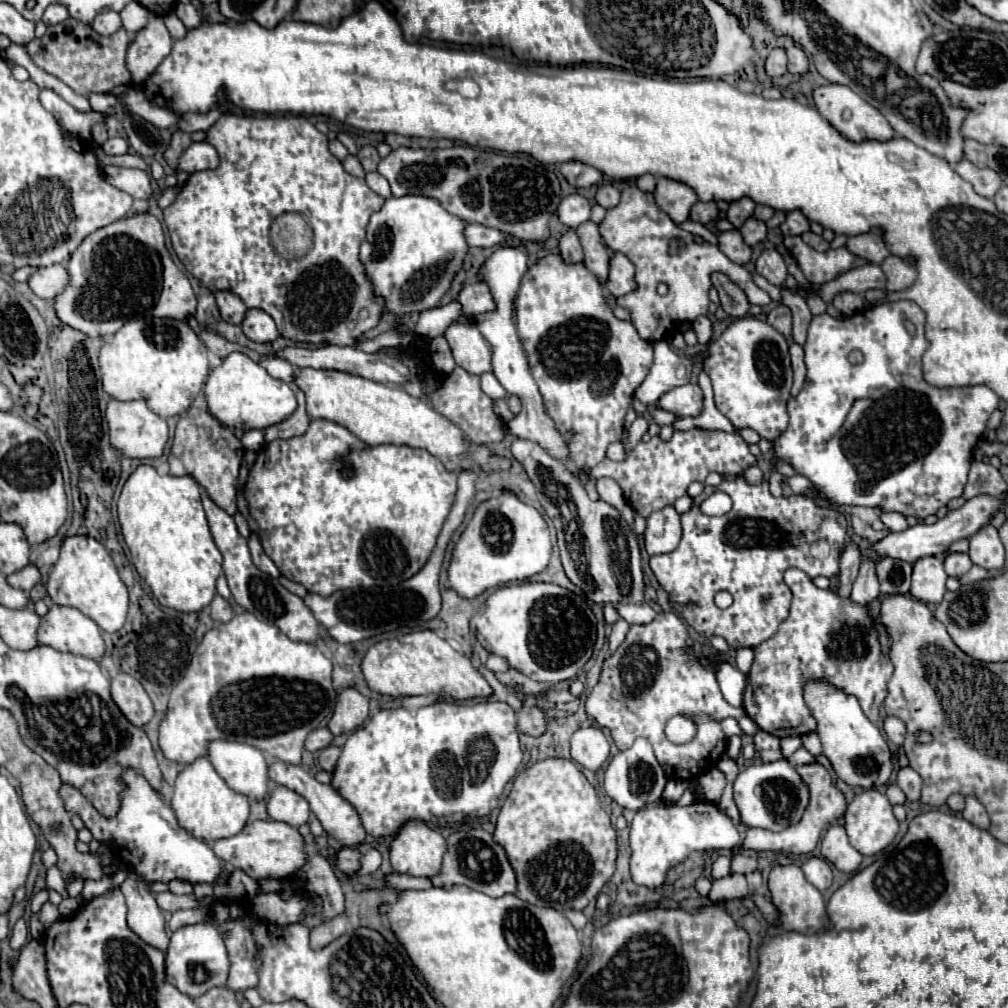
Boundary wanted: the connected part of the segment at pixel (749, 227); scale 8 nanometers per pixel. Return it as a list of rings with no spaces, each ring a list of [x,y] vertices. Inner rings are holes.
[[[749,218],[743,226],[741,226],[741,236],[749,246],[757,246],[761,242],[767,240],[767,228],[765,222],[757,222],[755,218]]]

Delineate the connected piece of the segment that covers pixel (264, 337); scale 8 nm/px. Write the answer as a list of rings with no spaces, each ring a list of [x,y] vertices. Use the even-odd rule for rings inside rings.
[[[257,308],[247,310],[247,314],[241,322],[241,328],[243,328],[245,336],[255,342],[273,342],[279,336],[273,318],[267,312],[257,310]]]

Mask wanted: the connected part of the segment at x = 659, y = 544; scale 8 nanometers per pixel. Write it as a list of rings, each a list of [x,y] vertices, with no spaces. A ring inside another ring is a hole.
[[[667,506],[663,510],[653,512],[647,518],[647,528],[643,536],[645,536],[645,550],[649,556],[673,552],[681,540],[681,524],[675,508]]]

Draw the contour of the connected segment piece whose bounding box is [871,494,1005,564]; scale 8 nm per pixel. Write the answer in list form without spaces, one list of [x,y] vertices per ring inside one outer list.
[[[1005,494],[1001,498],[985,498],[985,496],[977,496],[967,500],[961,508],[951,510],[945,518],[939,518],[935,524],[923,524],[917,522],[915,526],[909,526],[903,532],[887,532],[885,538],[877,540],[875,544],[871,544],[871,550],[879,556],[879,558],[895,558],[895,560],[903,560],[907,564],[917,562],[923,556],[935,556],[935,554],[943,554],[949,550],[949,546],[961,538],[971,538],[975,532],[979,532],[985,524],[989,524],[991,516],[1001,510],[1005,500]]]

